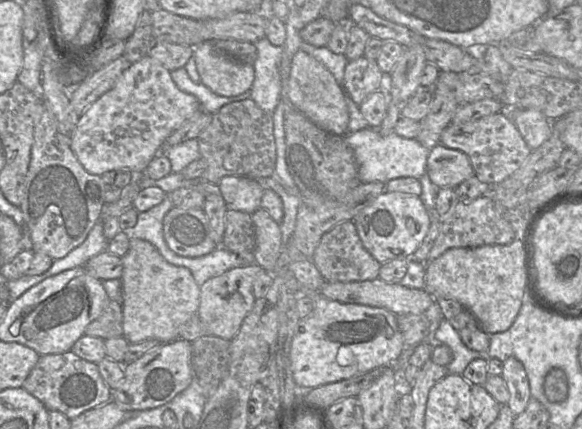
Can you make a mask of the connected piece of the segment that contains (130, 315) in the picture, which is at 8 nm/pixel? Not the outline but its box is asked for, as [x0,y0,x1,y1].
[120,237,200,344]

